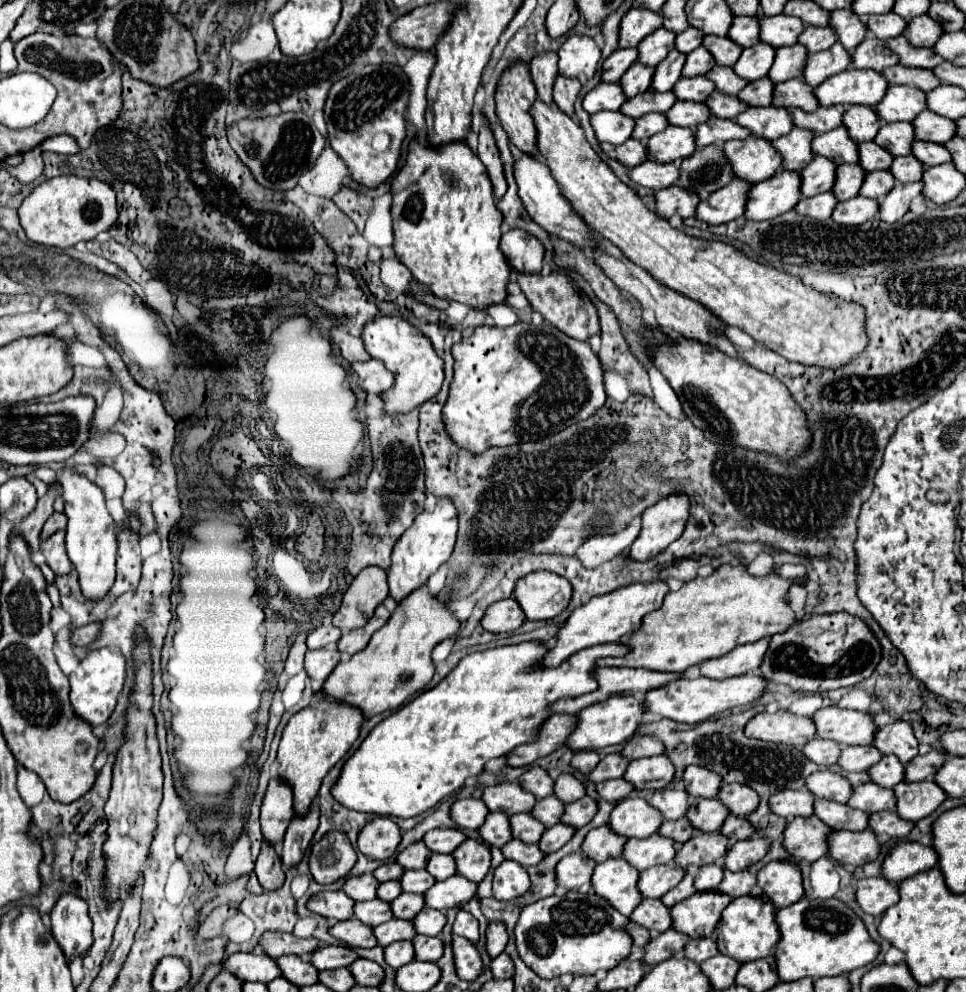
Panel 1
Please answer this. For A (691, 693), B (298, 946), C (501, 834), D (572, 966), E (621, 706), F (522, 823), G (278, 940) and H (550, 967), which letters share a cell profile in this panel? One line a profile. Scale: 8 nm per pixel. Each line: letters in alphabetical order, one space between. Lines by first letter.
A
B G
C
D H
E
F

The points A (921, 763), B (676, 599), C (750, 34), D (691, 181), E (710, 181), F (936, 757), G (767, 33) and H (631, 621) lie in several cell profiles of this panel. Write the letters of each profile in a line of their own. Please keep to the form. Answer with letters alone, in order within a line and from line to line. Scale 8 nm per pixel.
A F
B
C
D E
G
H

